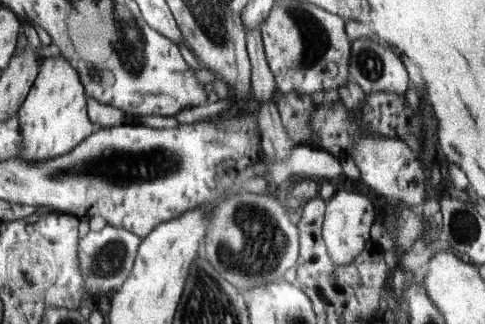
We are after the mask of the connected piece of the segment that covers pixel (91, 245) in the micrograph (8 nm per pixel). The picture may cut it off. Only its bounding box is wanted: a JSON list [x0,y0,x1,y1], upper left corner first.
[78,223,142,305]

